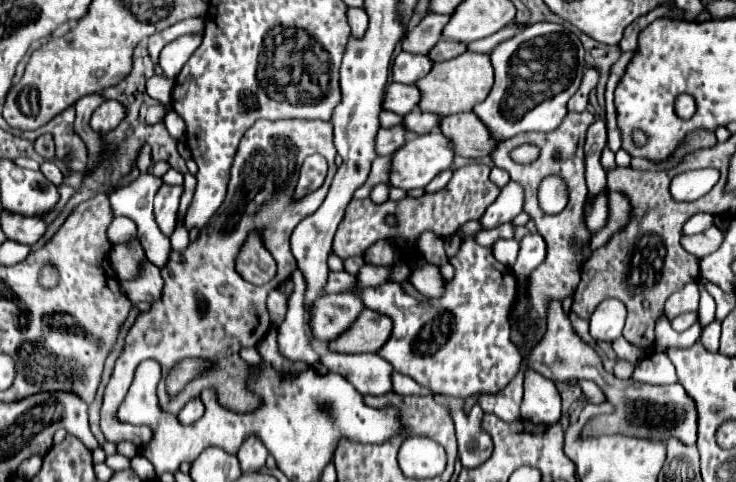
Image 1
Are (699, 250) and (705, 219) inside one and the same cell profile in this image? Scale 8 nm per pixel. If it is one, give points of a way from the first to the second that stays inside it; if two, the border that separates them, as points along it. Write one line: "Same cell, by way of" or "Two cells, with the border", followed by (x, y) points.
Two cells, with the border (683, 234), (700, 234), (700, 232), (705, 232), (706, 230), (708, 230), (708, 228), (711, 228), (714, 225)

